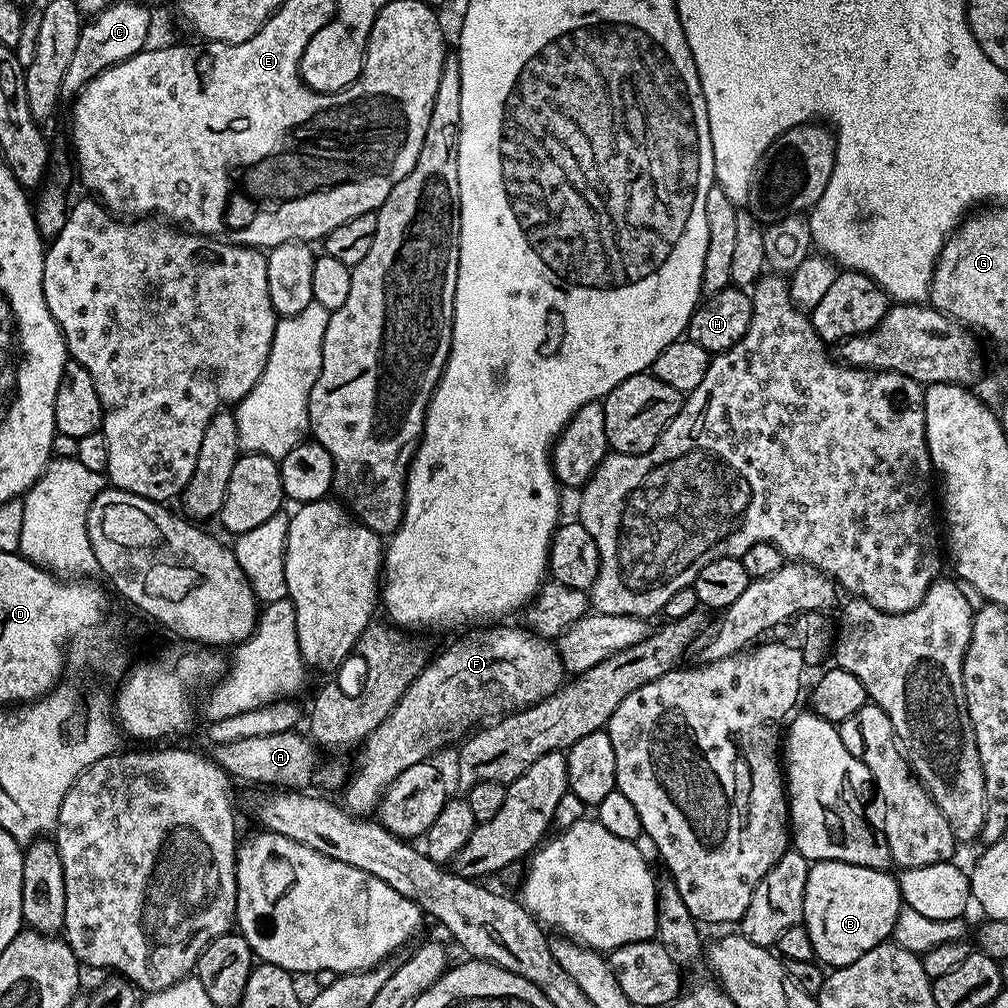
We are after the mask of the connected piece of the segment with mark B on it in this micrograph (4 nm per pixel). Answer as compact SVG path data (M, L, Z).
M818 860L808 869L804 895L805 930L814 942L815 959L829 969L841 968L866 954L874 946L885 943L892 936L896 919L902 907L900 881L891 871L866 866L854 866L837 860Z

